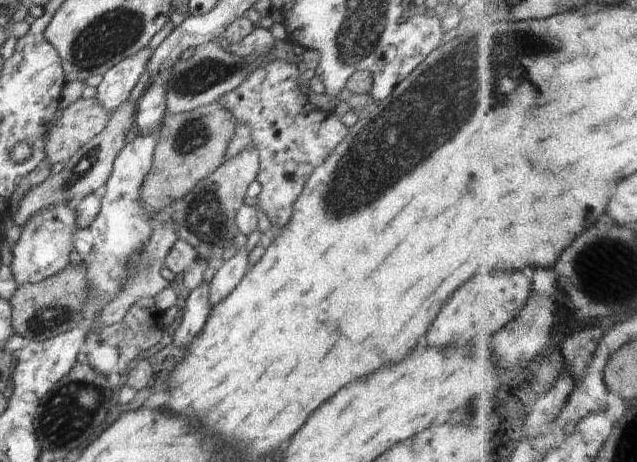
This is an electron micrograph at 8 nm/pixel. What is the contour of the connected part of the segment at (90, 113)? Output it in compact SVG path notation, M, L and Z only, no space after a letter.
M79 98L55 121L45 141L45 157L51 164L67 162L77 149L107 126L114 110L106 109L98 98Z

